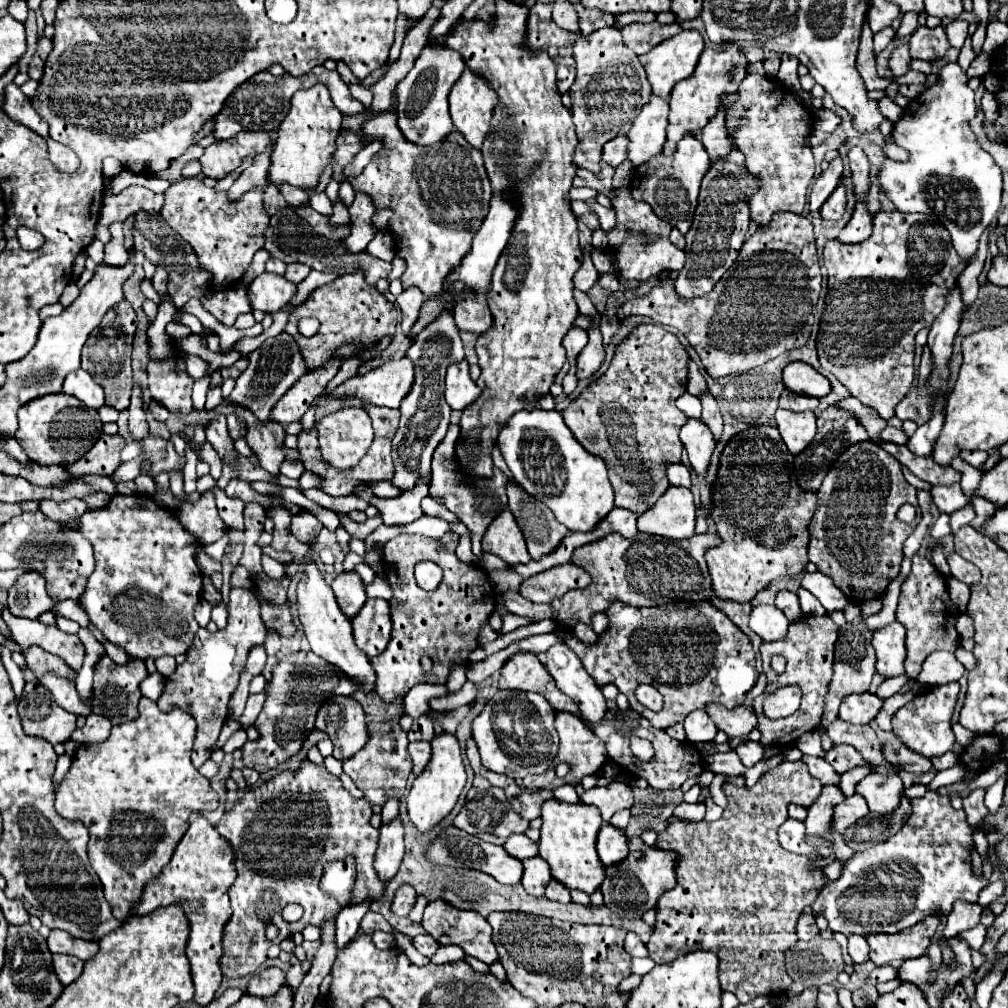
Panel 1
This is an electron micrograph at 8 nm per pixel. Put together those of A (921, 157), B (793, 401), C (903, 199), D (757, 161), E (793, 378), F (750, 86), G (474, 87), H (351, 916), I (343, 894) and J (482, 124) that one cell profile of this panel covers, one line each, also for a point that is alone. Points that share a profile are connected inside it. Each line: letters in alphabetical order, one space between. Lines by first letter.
A C
B
D F
E
G J
H
I

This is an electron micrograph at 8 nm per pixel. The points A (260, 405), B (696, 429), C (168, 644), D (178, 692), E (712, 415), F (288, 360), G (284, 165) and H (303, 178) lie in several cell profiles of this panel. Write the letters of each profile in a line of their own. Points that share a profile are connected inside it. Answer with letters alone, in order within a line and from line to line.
A F
B
C
D
E
G H

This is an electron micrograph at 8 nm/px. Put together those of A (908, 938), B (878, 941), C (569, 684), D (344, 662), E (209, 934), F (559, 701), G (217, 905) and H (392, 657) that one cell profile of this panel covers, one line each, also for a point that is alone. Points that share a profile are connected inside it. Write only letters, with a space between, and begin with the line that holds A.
A B
C
D
E G
F
H

